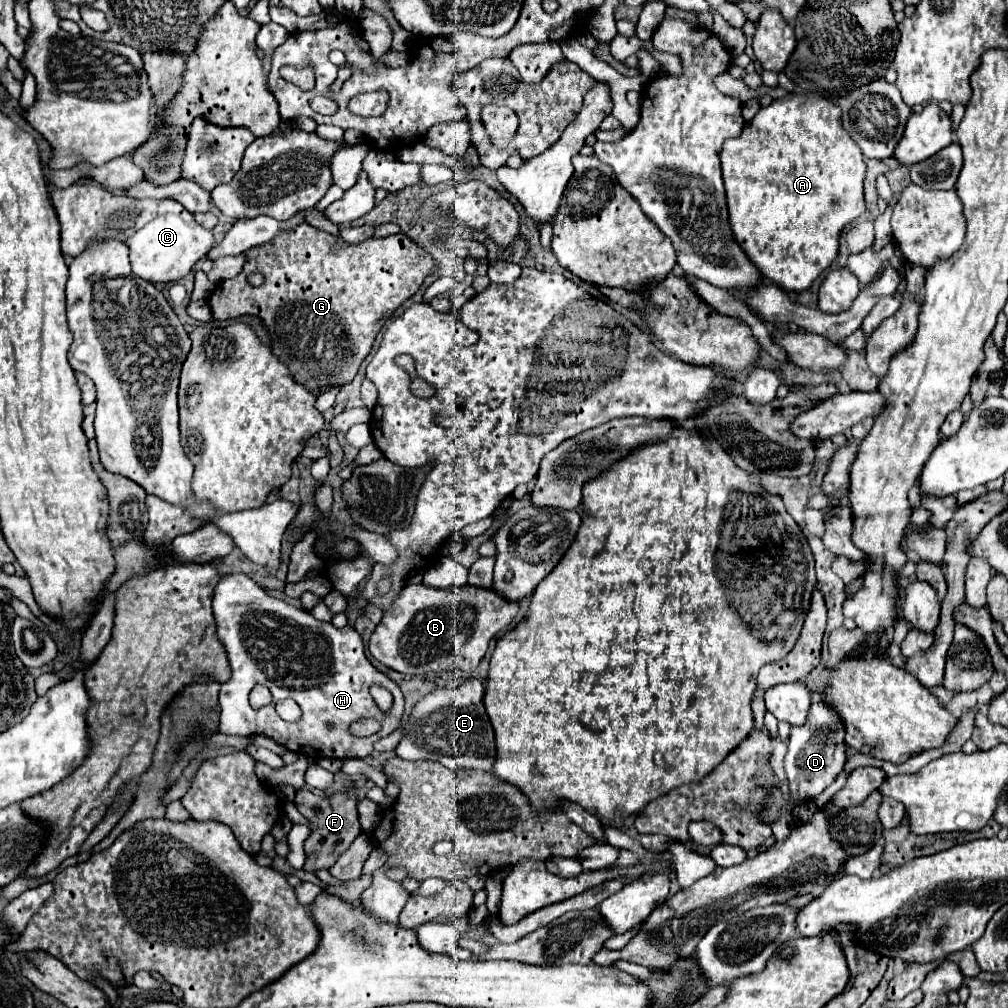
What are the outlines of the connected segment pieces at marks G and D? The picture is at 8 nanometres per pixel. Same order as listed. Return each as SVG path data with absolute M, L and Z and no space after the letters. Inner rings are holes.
M308 223L292 229L290 233L280 233L274 241L250 249L242 273L234 279L218 283L208 299L214 319L230 319L240 315L260 317L270 329L274 353L286 361L296 381L312 391L326 391L332 385L352 381L386 319L408 297L412 297L422 285L424 277L434 271L432 257L404 233L396 233L386 239L366 239L358 245L346 245L342 241L336 245L336 251L332 251L334 245L336 239L330 233ZM252 273L264 275L264 283L260 287L248 283Z
M814 701L810 705L806 723L802 727L792 727L784 769L790 783L790 793L796 793L796 799L800 803L816 799L842 773L842 767L846 763L844 735L846 729L840 721L840 715L824 701Z

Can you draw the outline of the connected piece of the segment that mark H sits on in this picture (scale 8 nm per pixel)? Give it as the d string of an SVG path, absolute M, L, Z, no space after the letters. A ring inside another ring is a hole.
M242 573L220 577L214 589L212 609L216 633L230 663L230 679L224 681L220 689L220 733L234 737L266 735L286 749L304 753L312 759L364 759L372 753L372 745L378 739L400 727L404 711L402 691L366 659L362 637L352 627L336 629L332 623L318 621L308 611L270 597L258 583ZM254 685L266 685L272 693L272 703L258 711L248 703L248 693ZM372 685L380 685L392 693L394 705L390 713L382 713L376 707L370 695ZM288 697L302 709L302 717L294 723L280 721L274 711L276 701ZM366 717L376 719L380 731L370 737L352 735L350 725ZM328 723L334 727L328 729Z

